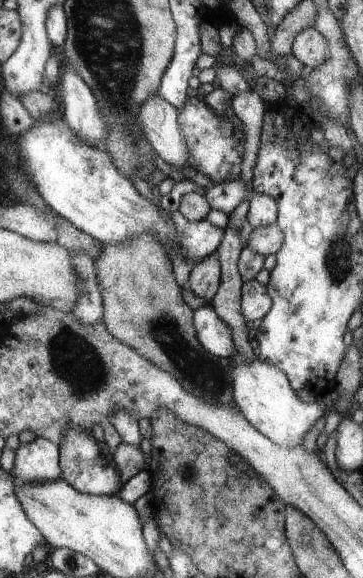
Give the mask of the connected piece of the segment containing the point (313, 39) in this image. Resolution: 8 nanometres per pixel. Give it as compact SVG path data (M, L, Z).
M306 27L298 33L293 43L293 56L307 70L319 67L329 56L326 38L314 27Z

